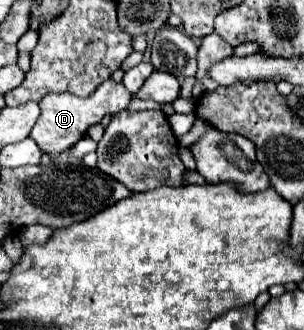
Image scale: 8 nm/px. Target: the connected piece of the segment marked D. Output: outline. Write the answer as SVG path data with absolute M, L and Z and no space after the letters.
M113 78L105 80L91 96L87 98L79 98L73 94L47 94L39 104L41 104L41 116L35 124L35 128L31 130L31 138L37 142L37 146L45 152L45 154L61 154L67 148L71 148L73 144L77 144L89 126L99 124L103 116L107 114L117 114L121 110L125 110L131 102L131 94L127 92L127 88L121 82L115 82Z

